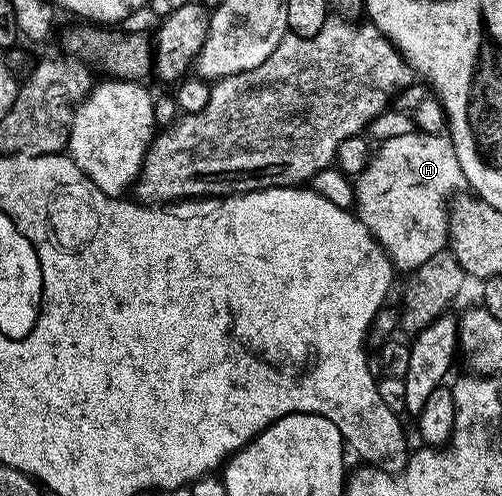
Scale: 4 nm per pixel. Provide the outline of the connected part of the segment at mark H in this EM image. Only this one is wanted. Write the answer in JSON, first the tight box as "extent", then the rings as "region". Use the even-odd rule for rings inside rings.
{"extent":[353,132,466,272],"region":[[[416,132],[397,136],[380,143],[379,151],[370,157],[369,163],[355,178],[353,201],[355,213],[361,223],[373,234],[378,244],[393,261],[398,271],[414,272],[440,250],[446,249],[449,240],[449,208],[451,199],[466,189],[463,168],[459,168],[457,149],[444,133]]]}

